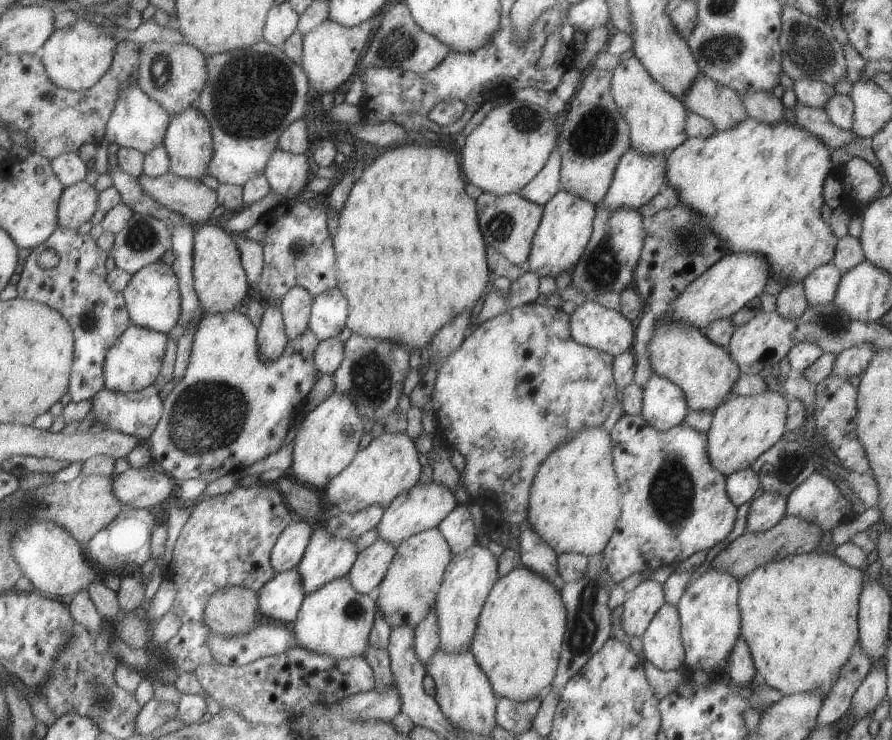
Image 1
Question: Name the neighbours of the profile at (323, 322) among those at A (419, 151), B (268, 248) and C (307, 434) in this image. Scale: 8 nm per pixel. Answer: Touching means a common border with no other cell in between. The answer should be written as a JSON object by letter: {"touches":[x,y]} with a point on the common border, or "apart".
{"A":{"touches":[346,301]},"B":{"touches":[323,290]},"C":"apart"}

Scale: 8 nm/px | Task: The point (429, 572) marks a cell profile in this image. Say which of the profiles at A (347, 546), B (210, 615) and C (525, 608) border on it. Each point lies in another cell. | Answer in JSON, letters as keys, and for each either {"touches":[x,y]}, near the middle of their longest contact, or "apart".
{"A":"apart","B":"apart","C":"apart"}

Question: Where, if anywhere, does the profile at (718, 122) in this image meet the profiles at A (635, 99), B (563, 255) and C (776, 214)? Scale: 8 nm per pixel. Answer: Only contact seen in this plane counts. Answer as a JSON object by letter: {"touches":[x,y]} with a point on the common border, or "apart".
{"A":{"touches":[684,106]},"B":"apart","C":{"touches":[730,127]}}

